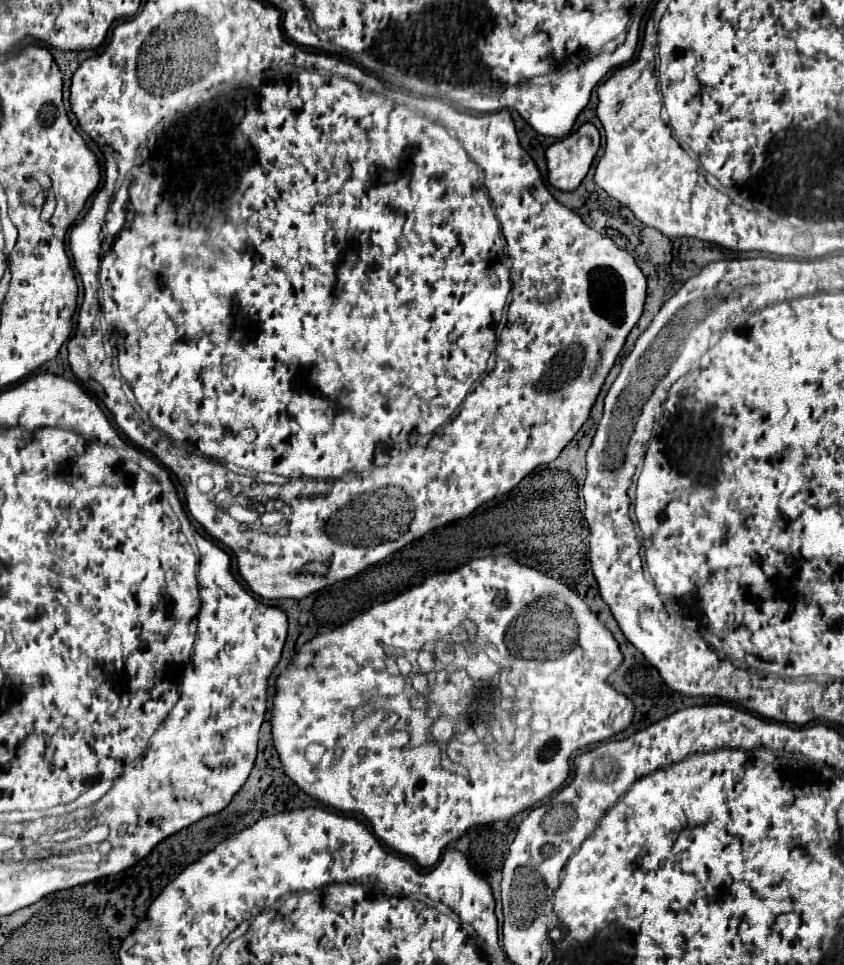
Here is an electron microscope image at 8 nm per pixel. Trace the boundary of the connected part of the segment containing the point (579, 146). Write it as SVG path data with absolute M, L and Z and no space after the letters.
M585 122L569 136L557 140L547 148L549 184L559 190L575 190L587 176L587 170L601 146L599 130Z

